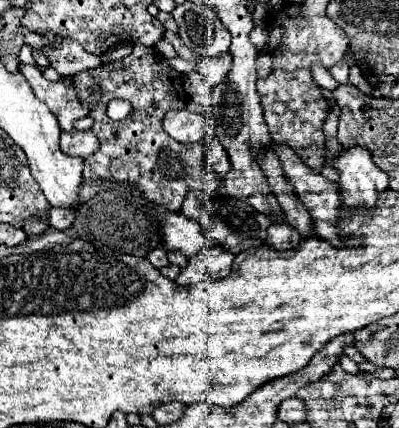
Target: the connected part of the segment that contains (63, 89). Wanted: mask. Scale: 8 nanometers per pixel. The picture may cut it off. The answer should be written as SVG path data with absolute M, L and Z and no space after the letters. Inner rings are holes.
M21 65L21 73L29 81L35 97L39 97L57 117L63 131L73 131L73 123L89 115L91 107L83 101L79 103L77 83L73 77L61 75L57 81L49 81L35 65Z

